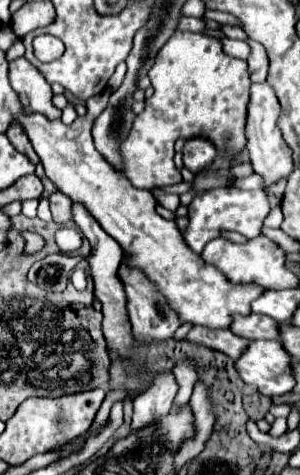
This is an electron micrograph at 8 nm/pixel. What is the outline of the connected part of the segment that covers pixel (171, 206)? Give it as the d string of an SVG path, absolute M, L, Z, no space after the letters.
M152 190L152 194L158 198L158 202L160 202L164 208L176 212L176 208L178 208L178 204L180 204L178 194L166 194L166 192L160 192L160 190Z

